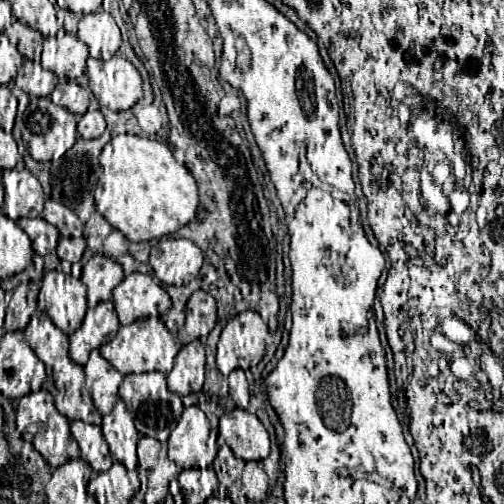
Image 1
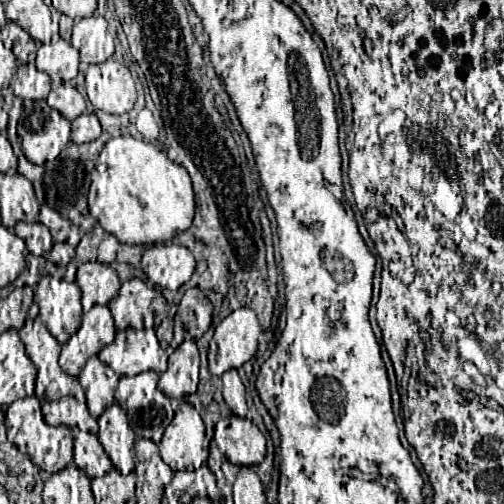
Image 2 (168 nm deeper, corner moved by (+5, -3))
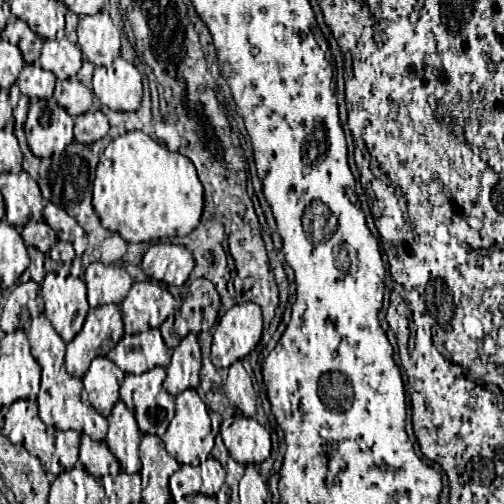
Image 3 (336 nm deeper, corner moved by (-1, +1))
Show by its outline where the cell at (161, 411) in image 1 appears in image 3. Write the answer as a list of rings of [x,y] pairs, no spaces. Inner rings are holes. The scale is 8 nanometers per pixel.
[[[156,366],[144,374],[128,374],[124,378],[142,434],[162,436],[174,418],[174,396],[164,390],[164,376],[166,370]]]

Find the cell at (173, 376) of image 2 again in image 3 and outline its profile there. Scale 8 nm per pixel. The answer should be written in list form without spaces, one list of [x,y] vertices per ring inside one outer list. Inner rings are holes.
[[[188,334],[172,354],[170,368],[166,368],[166,380],[164,388],[172,394],[178,396],[188,388],[198,388],[200,386],[200,344],[196,334]]]

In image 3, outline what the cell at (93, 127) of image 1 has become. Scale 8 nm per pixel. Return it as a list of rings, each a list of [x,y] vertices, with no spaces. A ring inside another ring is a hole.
[[[96,110],[96,112],[86,112],[76,116],[74,124],[74,140],[82,144],[92,144],[108,134],[108,118]]]

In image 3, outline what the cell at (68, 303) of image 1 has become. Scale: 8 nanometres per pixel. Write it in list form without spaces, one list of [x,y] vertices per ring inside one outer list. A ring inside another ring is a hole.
[[[48,272],[41,284],[44,298],[44,314],[52,322],[54,330],[70,342],[84,324],[88,314],[87,288],[81,278],[60,276],[58,272]]]

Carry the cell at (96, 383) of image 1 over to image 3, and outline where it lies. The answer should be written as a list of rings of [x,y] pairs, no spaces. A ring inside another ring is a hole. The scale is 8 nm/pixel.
[[[98,356],[92,360],[92,364],[82,380],[84,380],[84,388],[88,392],[90,404],[102,416],[108,416],[112,406],[120,400],[118,388],[124,380],[124,372],[112,360]]]

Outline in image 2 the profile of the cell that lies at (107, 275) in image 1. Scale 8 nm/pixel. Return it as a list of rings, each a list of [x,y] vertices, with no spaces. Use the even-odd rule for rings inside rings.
[[[86,262],[78,266],[76,282],[82,288],[82,308],[88,312],[96,304],[108,304],[120,292],[120,280],[112,266]]]

